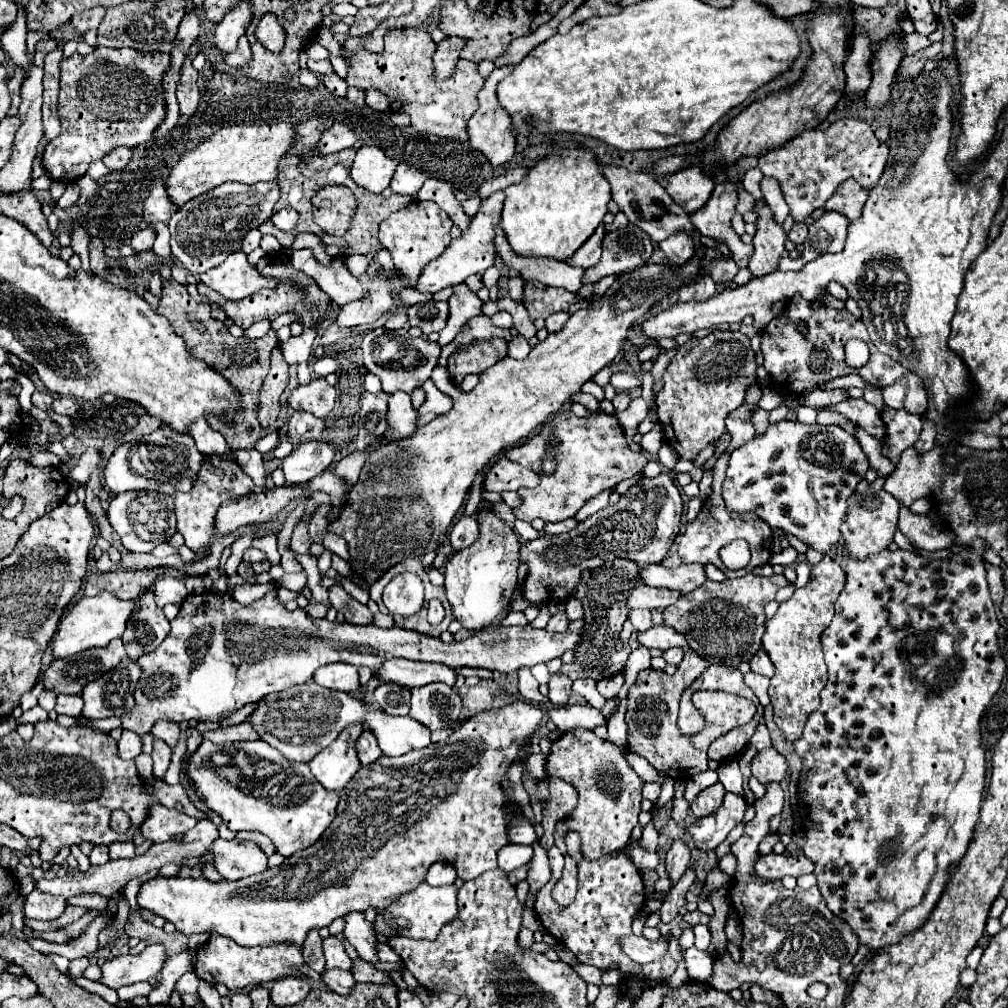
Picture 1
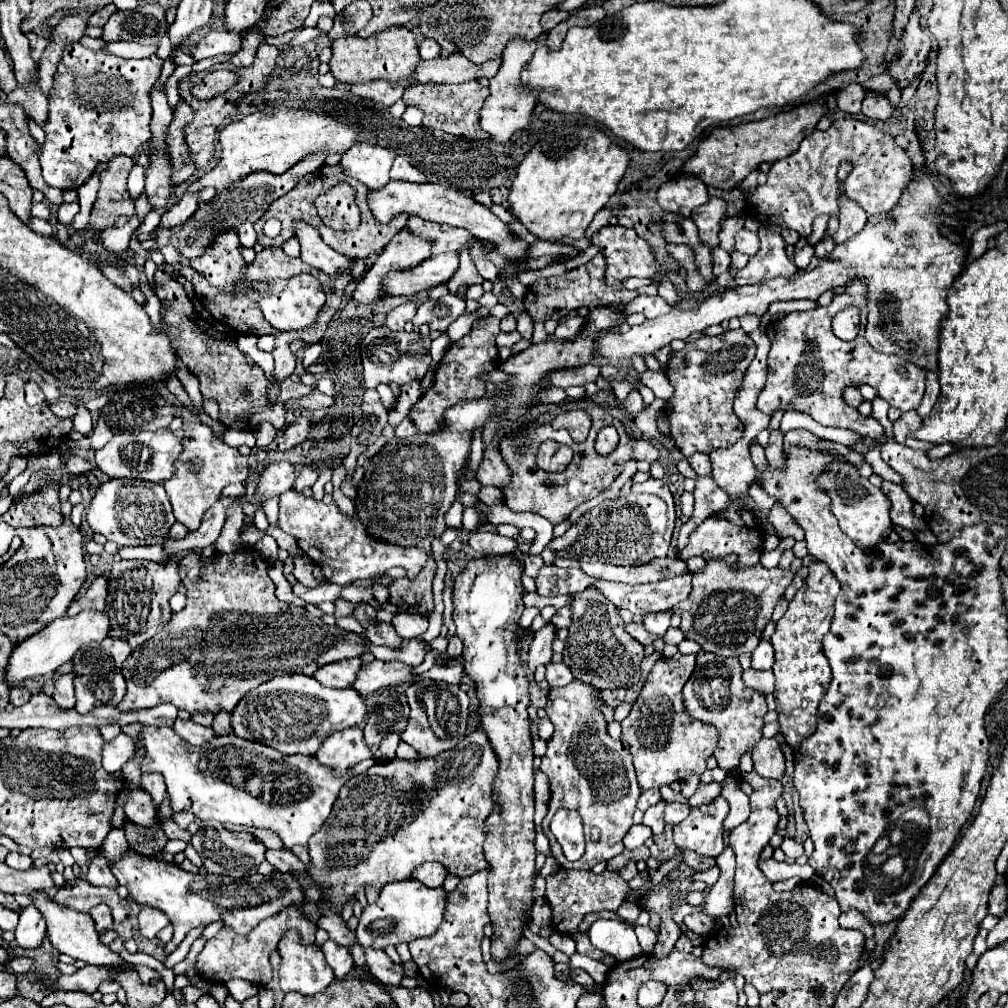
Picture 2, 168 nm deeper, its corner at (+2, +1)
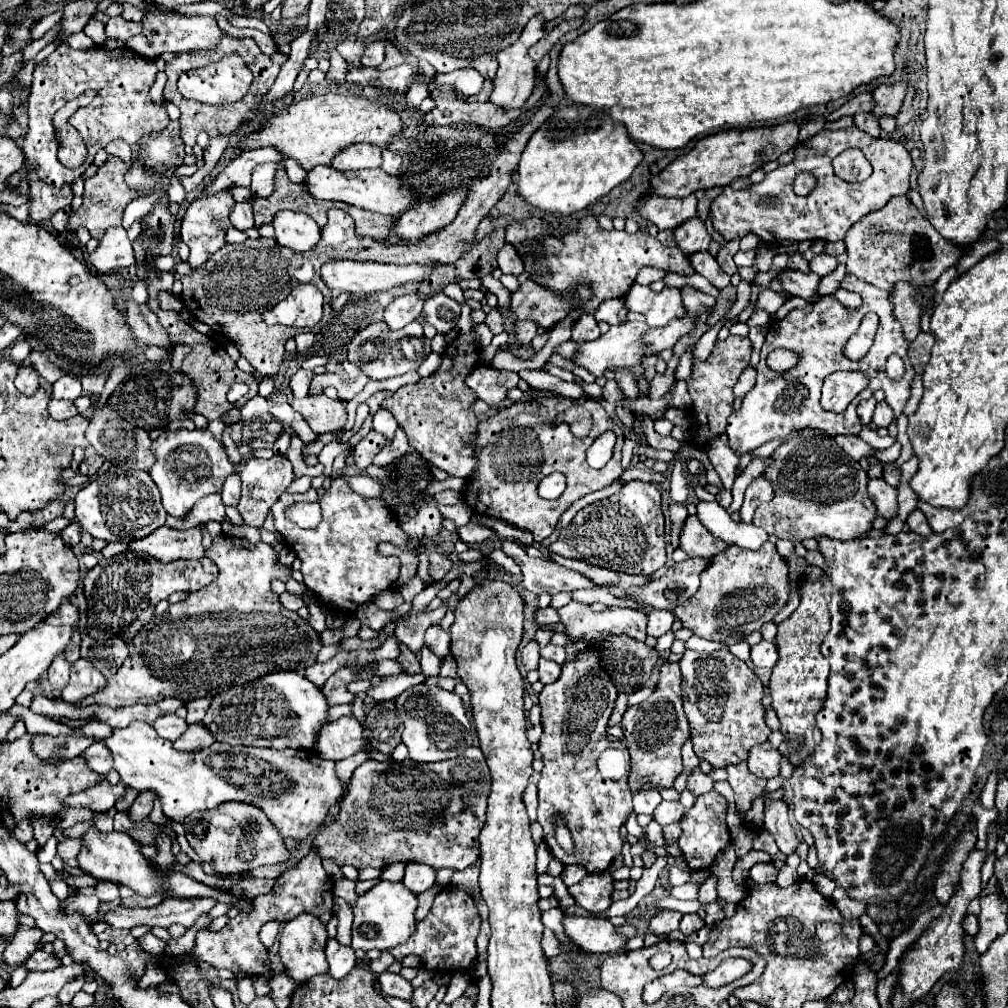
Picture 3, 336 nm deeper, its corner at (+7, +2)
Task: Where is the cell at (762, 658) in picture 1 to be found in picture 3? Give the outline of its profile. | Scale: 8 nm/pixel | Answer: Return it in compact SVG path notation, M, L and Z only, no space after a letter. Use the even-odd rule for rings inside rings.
M761 641L759 645L751 647L751 661L755 663L755 667L773 667L777 663L779 655L777 655L777 645L775 643L767 643Z

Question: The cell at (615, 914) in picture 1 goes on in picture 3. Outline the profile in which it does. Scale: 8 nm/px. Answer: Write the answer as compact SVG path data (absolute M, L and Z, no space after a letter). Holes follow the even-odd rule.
M607 871L589 873L577 885L569 887L569 893L575 903L585 907L587 911L605 911L611 905L613 877Z

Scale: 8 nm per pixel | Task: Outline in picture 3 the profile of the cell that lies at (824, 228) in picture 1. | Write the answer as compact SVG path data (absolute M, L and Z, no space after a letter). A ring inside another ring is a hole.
M821 253L821 255L817 255L809 265L811 265L811 271L813 271L813 273L817 273L819 277L825 277L825 275L829 275L831 271L835 271L835 267L839 265L839 261L837 261L835 257L831 257L831 255Z

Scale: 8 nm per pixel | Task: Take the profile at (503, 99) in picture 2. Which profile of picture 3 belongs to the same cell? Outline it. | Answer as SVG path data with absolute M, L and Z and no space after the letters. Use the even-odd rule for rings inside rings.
M535 15L523 29L521 37L517 39L517 43L513 43L511 47L503 49L497 53L497 61L499 61L499 71L495 75L495 89L491 93L491 101L497 105L497 107L503 107L503 109L515 109L515 107L523 107L525 101L529 99L529 95L533 93L533 87L535 87L535 61L529 57L529 47L535 45L543 35L545 35L545 19L541 15Z

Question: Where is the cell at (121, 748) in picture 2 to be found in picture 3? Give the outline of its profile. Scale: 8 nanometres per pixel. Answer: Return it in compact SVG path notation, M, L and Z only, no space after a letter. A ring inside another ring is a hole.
M93 743L91 747L87 747L83 757L89 763L89 769L103 777L113 769L113 757L109 757L109 749L101 747L101 743Z

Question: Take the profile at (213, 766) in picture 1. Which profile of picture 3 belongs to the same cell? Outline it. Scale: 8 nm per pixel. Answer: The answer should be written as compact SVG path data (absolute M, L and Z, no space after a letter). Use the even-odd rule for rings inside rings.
M133 721L125 729L113 729L113 733L107 739L95 739L103 743L111 755L113 755L113 769L121 775L125 785L137 789L137 791L155 791L161 797L163 813L169 819L175 819L177 823L183 823L183 819L199 809L213 809L215 805L223 801L245 801L245 803L257 803L269 819L273 819L273 825L285 835L285 839L307 839L307 835L317 829L327 817L329 807L341 797L343 785L335 775L335 763L321 759L313 751L305 749L257 749L257 747L231 747L227 743L213 743L211 747L185 755L173 749L173 743L159 737L157 731L153 731L151 725Z

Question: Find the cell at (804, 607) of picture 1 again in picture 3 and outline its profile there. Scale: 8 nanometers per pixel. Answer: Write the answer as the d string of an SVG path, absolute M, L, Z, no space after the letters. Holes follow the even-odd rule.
M807 567L801 579L801 605L793 615L777 627L777 649L779 661L773 667L769 681L773 707L781 721L781 733L787 737L779 753L789 759L793 767L799 767L805 757L815 753L815 747L821 743L821 731L815 723L815 715L821 711L827 699L827 677L829 661L821 655L819 647L823 637L829 633L829 599L831 599L831 579L817 567Z

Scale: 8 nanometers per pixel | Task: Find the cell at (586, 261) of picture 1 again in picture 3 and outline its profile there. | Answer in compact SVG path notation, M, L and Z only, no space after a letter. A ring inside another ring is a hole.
M505 245L499 253L497 253L497 263L499 263L499 269L503 273L511 273L515 277L519 277L523 273L523 263L521 263L521 257L517 255L515 247L513 245Z

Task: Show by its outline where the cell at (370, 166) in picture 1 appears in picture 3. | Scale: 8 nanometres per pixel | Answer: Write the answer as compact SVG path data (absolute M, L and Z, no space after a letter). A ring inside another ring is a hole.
M357 143L345 147L339 155L335 155L331 167L337 171L357 171L357 169L373 169L381 165L381 149L369 143Z

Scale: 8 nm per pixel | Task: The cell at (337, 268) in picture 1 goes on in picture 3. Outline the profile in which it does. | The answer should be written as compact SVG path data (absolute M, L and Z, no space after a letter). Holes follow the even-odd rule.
M277 211L273 217L273 227L277 243L295 251L309 251L321 239L319 225L305 213Z

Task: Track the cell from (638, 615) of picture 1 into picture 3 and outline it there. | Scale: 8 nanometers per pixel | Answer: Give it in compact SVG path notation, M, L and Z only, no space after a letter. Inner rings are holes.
M651 609L649 611L649 625L647 625L647 635L651 637L661 637L667 631L671 631L671 625L675 621L675 615L671 611L659 611Z

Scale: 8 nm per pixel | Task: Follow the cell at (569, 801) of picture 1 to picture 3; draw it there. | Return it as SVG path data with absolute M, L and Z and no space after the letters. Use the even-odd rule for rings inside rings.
M529 783L523 791L523 803L527 807L527 814L531 822L537 820L537 785Z

